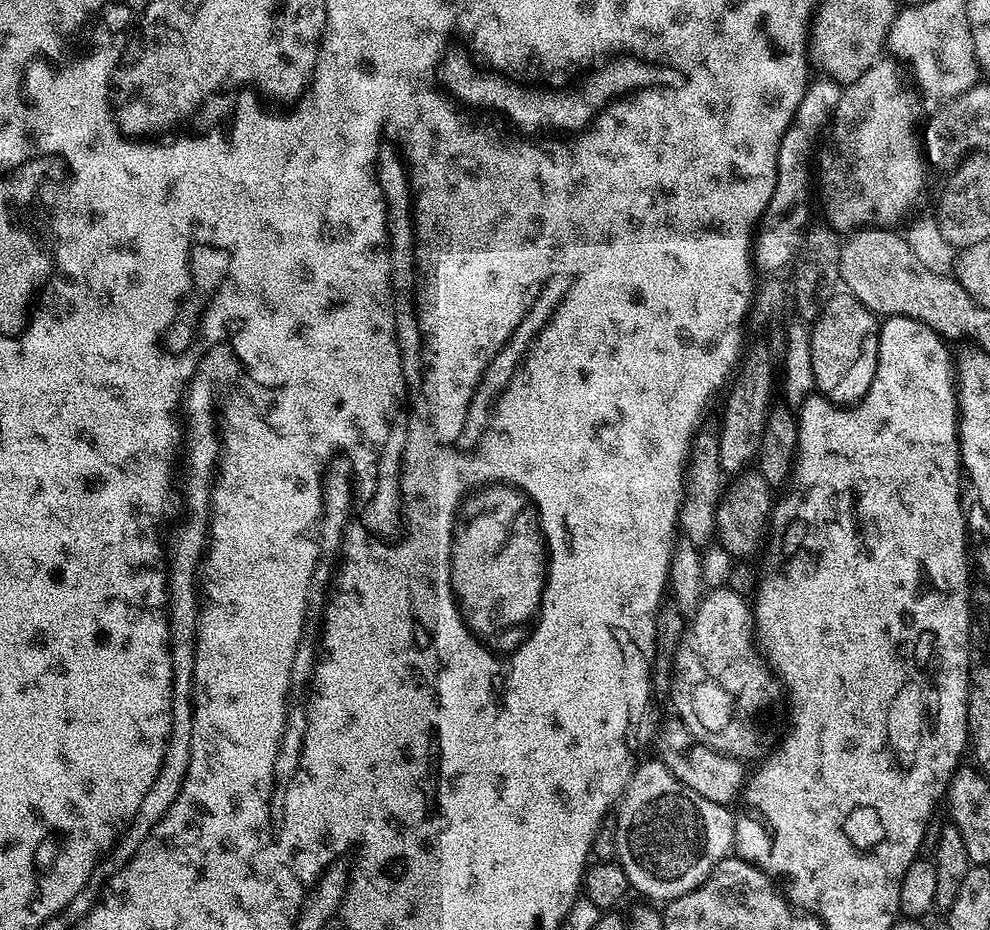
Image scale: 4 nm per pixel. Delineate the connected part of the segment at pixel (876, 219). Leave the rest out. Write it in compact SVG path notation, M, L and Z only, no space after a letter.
M881 58L881 60L878 61L874 66L870 66L870 70L866 70L866 74L862 74L862 78L858 78L852 84L847 85L847 87L843 89L843 92L841 94L841 100L838 102L837 108L834 110L832 114L832 119L830 123L830 132L832 130L832 141L830 141L829 144L825 146L824 153L822 153L821 156L819 153L819 156L818 156L818 162L820 158L820 200L822 203L824 203L825 218L823 219L826 221L826 224L829 228L832 228L833 231L839 234L853 234L855 232L859 232L860 229L866 229L866 228L895 229L897 227L896 223L898 223L899 220L902 219L903 216L906 215L907 212L910 211L911 208L915 206L916 199L918 199L919 196L922 195L924 192L924 164L926 165L926 153L922 147L921 133L918 131L918 129L921 127L921 124L922 124L922 116L920 120L920 98L922 98L922 96L921 96L921 93L917 91L917 89L913 87L911 83L909 83L910 85L908 85L907 82L904 81L904 72L906 76L905 65L901 63L900 60L896 58Z

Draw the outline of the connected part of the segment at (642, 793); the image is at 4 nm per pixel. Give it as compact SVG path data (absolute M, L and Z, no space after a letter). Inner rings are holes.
M653 758L645 764L644 761L637 763L636 771L624 787L624 795L614 809L616 860L625 872L631 891L667 902L703 884L716 871L718 862L733 851L736 843L736 821L733 813L728 812L731 811L725 805L710 802L710 798L702 798L702 794L694 794L690 786L678 782L663 760Z

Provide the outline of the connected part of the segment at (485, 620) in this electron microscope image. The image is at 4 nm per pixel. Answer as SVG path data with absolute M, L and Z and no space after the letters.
M496 476L496 480L480 480L480 484L464 488L456 508L452 508L452 528L448 528L448 596L452 596L452 608L456 608L460 624L464 624L464 632L492 660L512 664L516 652L536 636L540 616L544 616L548 580L552 580L552 540L548 540L548 528L544 528L536 496L524 484L516 484L516 476Z

